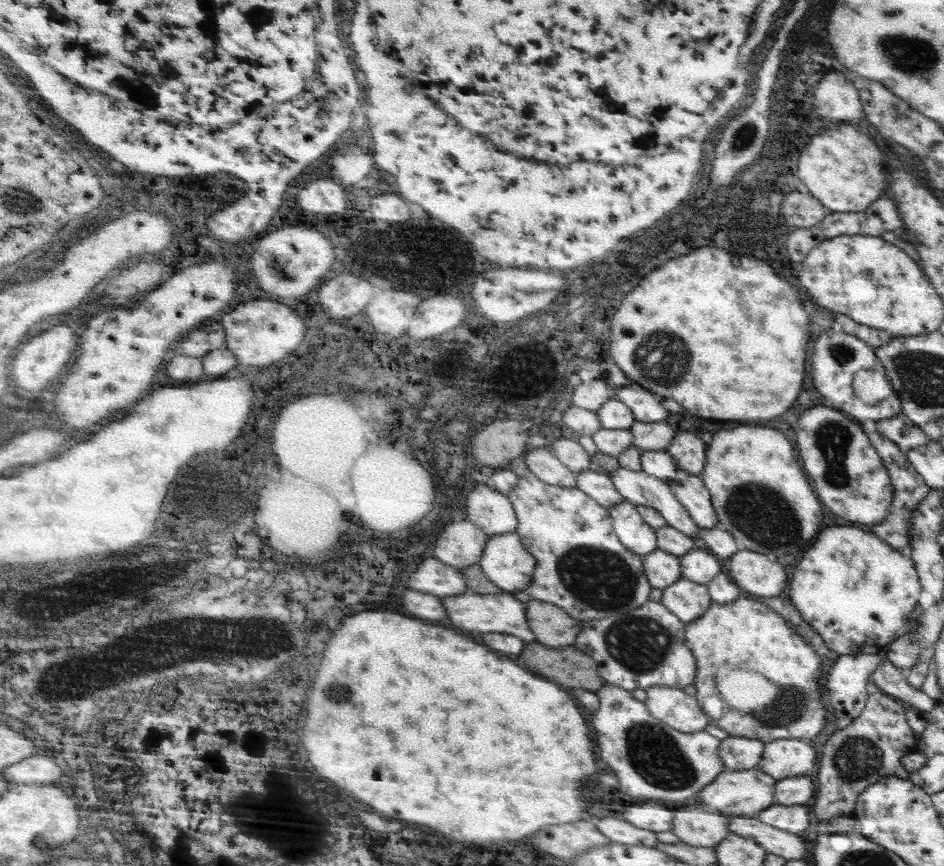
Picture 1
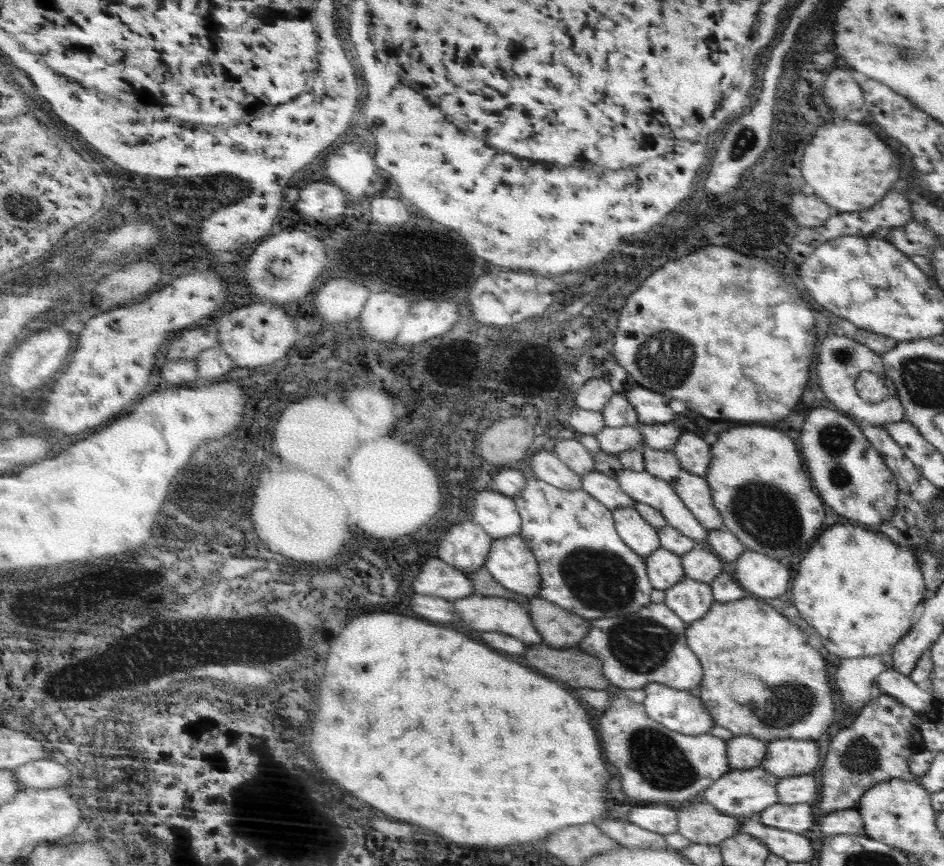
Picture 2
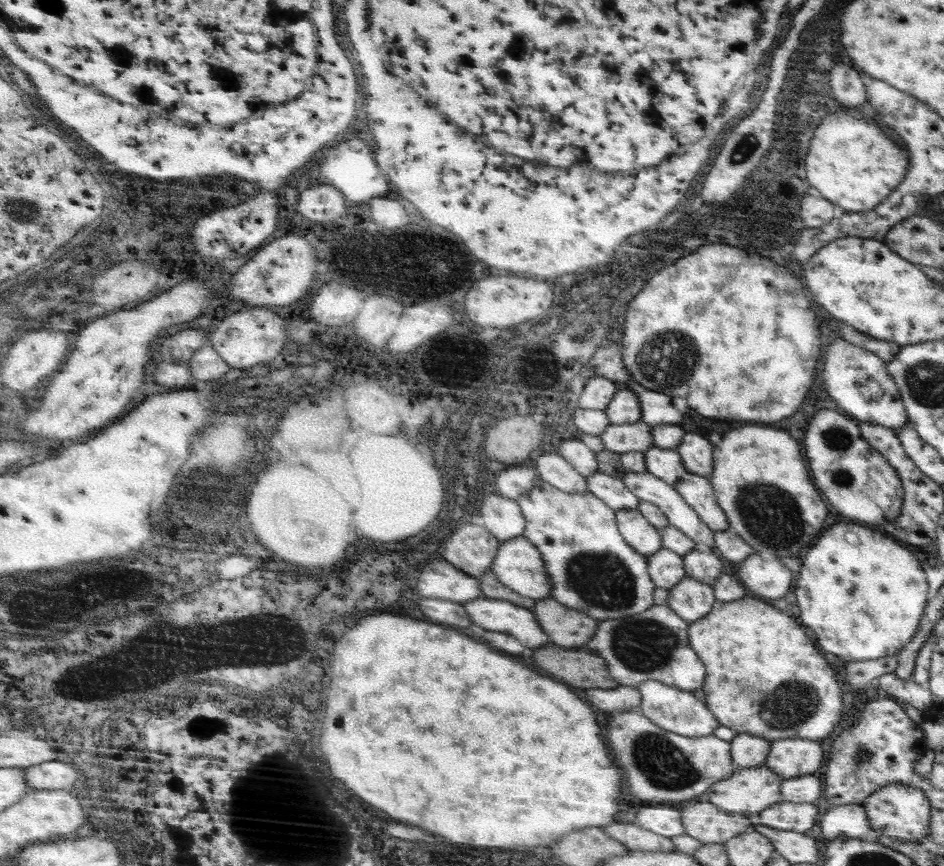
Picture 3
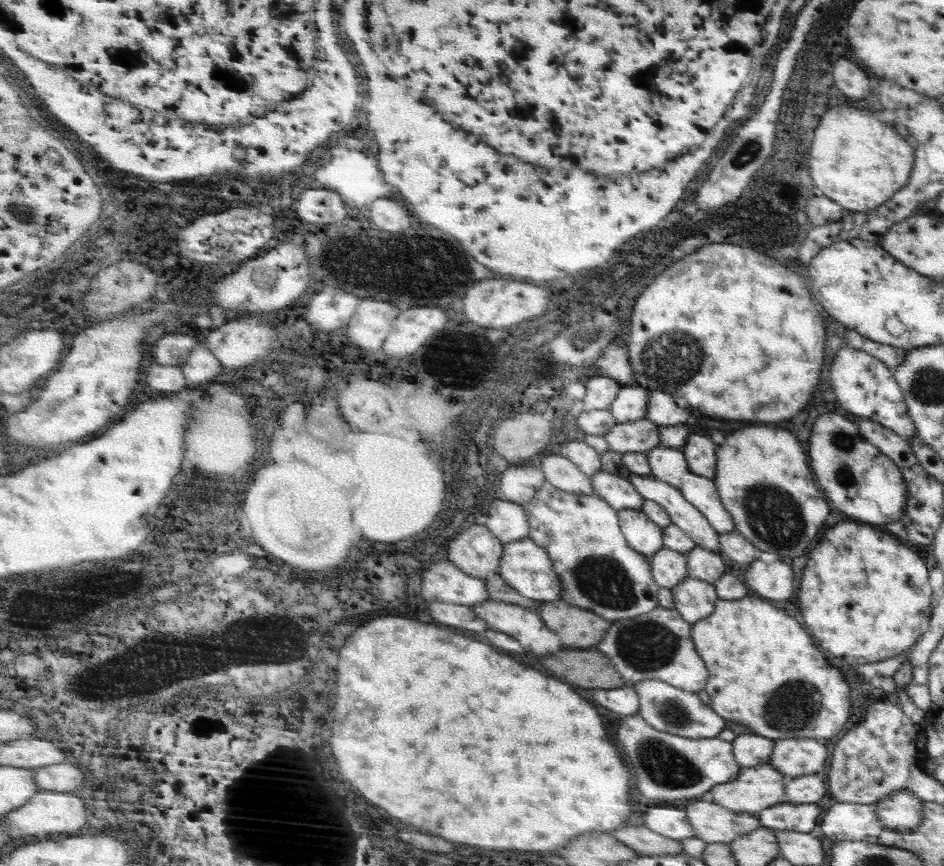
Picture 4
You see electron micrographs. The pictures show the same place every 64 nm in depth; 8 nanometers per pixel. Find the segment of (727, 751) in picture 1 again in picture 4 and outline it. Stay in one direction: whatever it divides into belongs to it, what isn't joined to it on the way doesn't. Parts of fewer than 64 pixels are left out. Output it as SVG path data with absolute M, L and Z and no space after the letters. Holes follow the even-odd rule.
M751 732L737 734L731 744L733 744L733 756L741 768L755 768L767 764L775 746L773 740L755 736Z

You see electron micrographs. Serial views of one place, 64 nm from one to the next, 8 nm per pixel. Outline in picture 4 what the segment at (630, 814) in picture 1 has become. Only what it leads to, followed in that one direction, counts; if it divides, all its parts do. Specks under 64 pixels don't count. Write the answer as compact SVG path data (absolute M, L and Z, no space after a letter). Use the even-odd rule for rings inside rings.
M649 808L643 816L643 826L659 836L665 836L677 842L685 838L693 838L693 828L687 822L687 816L683 810Z

